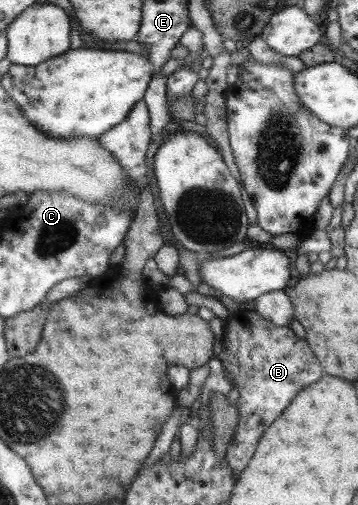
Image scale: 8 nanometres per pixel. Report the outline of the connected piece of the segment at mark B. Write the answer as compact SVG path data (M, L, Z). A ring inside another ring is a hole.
M254 310L231 311L224 324L222 340L225 344L217 351L217 358L223 368L226 368L233 376L233 386L237 387L239 393L239 398L235 403L238 410L238 421L224 456L232 470L232 477L237 482L239 472L246 467L251 455L254 454L263 431L286 410L302 388L321 378L325 368L314 356L310 345L305 344L305 338L299 340L297 335L289 330L289 327L271 324L271 321L267 322L266 318L259 316Z

